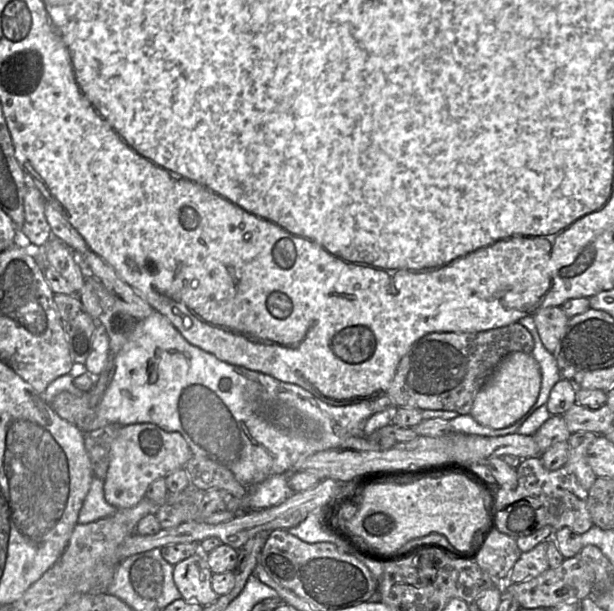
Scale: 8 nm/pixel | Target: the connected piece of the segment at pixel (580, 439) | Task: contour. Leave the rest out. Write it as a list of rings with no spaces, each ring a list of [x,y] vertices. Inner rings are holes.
[[[576,432],[567,440],[568,460],[564,466],[576,476],[579,484],[587,491],[597,479],[587,462],[588,448],[596,437],[592,432]]]

